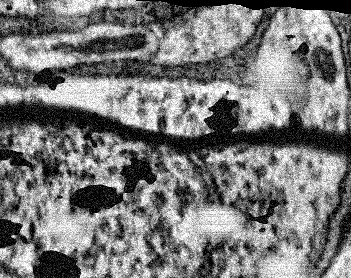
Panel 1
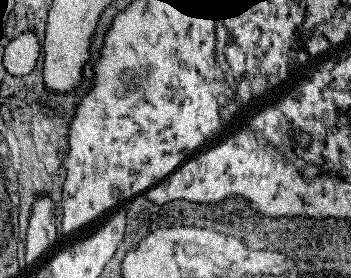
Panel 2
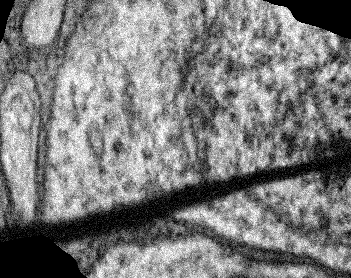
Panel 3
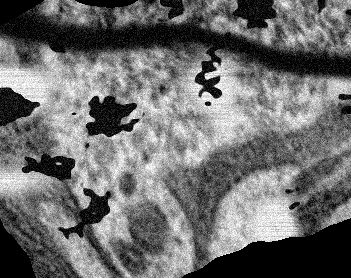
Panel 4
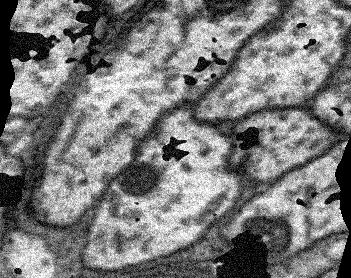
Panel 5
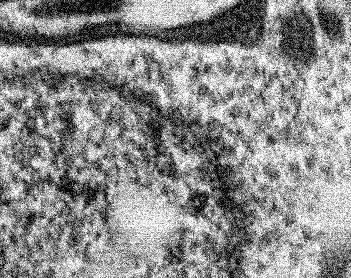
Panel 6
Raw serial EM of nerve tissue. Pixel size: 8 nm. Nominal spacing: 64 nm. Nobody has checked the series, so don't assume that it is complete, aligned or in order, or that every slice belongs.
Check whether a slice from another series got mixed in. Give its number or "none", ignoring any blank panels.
5

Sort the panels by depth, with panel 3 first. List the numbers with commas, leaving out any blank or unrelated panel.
3, 6, 1, 4, 2

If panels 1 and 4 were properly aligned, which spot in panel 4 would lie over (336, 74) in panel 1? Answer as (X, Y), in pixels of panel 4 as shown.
(110, 249)

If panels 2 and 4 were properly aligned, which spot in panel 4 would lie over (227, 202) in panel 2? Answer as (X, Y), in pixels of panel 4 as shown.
(258, 131)

